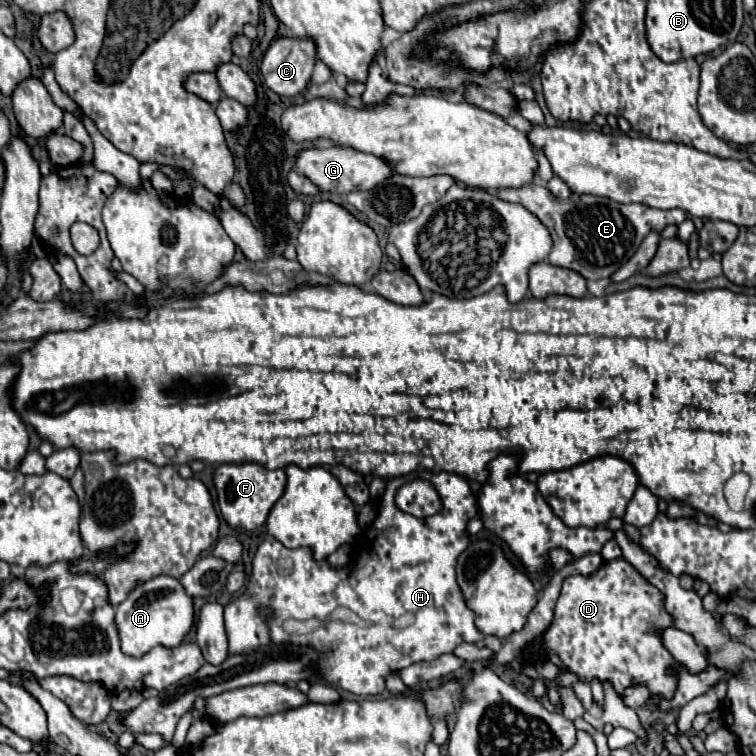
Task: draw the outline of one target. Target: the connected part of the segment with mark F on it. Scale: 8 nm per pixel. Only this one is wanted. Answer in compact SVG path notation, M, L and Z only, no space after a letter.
M228 463L216 469L214 485L218 491L218 507L224 521L232 529L254 531L266 523L270 509L282 497L286 487L286 473L284 469L270 471L260 463Z

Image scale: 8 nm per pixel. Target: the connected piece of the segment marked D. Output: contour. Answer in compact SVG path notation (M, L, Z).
M616 559L604 563L604 567L600 567L594 575L588 577L574 575L564 579L554 609L554 621L544 633L542 647L548 653L556 653L570 671L580 675L580 679L588 679L588 681L592 677L598 677L600 681L608 679L614 683L614 689L618 693L620 689L624 689L624 685L632 685L632 681L648 681L648 685L652 685L656 693L664 693L664 697L668 697L676 681L672 681L672 677L668 677L664 669L668 669L668 665L672 665L674 659L662 647L658 639L658 631L670 625L672 625L672 617L668 617L668 613L662 609L660 591L648 585L648 581L644 581L644 577L626 559Z

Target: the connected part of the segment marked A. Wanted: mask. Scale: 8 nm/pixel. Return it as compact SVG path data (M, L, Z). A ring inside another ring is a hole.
M160 575L140 585L140 589L134 589L128 599L118 605L116 625L122 641L122 651L130 657L142 657L156 645L174 649L194 627L194 601L178 579Z

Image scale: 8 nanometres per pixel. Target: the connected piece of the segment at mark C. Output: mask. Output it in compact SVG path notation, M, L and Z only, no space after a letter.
M278 39L262 61L264 85L282 97L304 93L316 63L314 43L308 39Z

